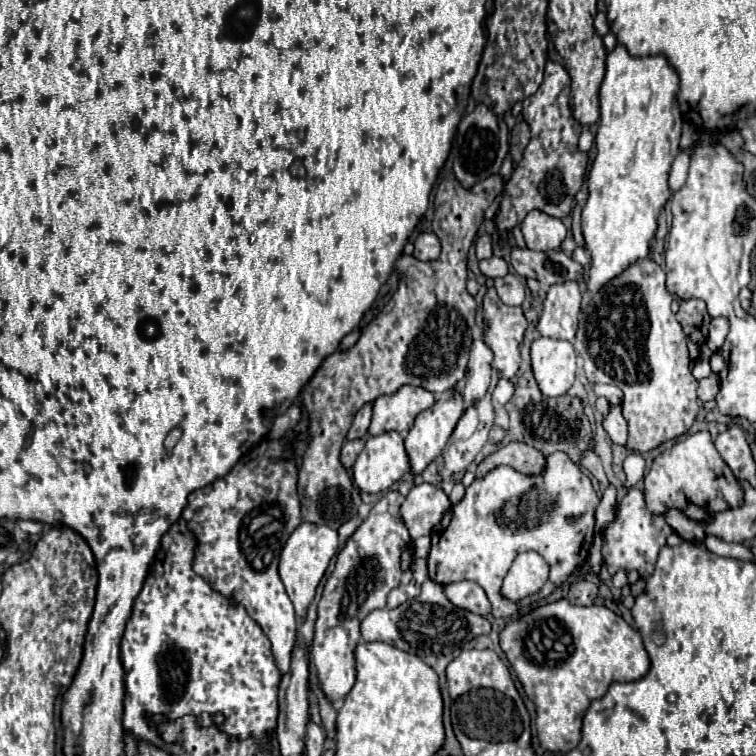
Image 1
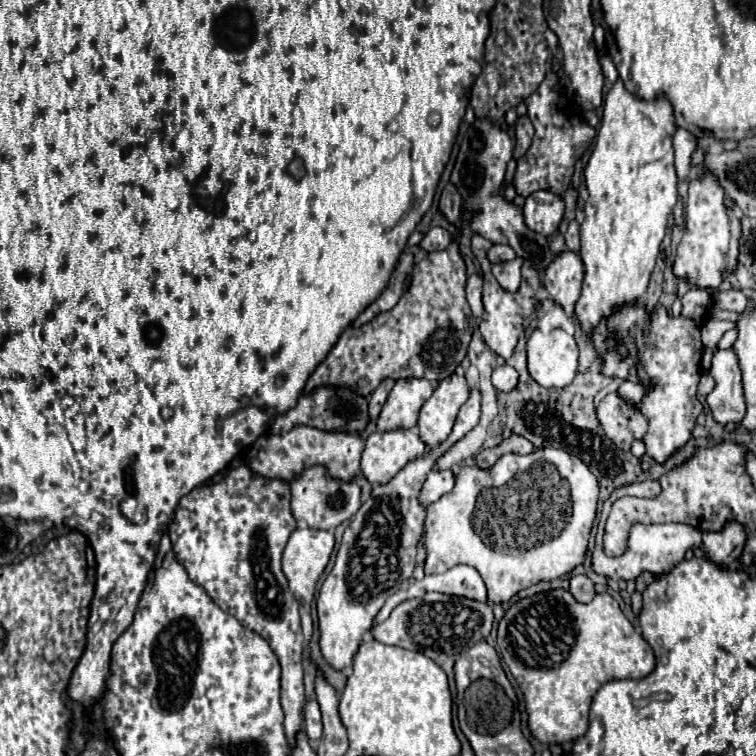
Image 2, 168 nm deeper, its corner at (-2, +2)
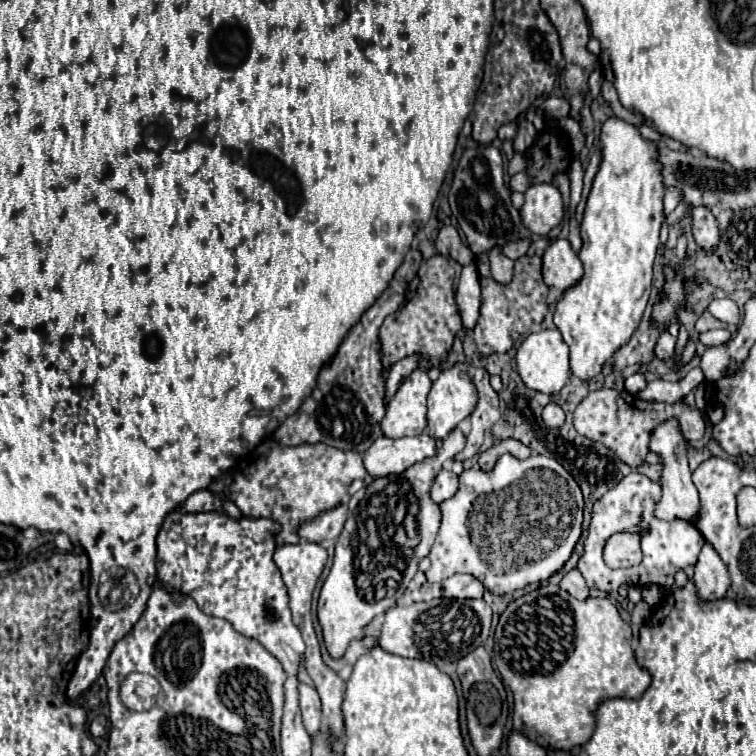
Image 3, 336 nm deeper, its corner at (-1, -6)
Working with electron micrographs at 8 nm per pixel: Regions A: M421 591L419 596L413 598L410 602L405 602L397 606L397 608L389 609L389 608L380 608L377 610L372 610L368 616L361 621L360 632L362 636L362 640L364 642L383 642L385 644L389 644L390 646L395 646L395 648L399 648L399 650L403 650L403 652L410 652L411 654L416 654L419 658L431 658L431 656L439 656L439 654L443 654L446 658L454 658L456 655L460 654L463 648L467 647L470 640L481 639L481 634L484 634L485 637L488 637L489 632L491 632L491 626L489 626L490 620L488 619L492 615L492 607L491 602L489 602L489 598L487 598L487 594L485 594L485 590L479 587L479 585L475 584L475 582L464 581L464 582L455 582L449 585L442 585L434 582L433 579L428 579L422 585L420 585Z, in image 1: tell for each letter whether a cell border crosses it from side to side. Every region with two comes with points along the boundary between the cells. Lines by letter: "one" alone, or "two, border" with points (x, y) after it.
A: two, border (443, 585), (444, 595), (454, 605), (488, 617)

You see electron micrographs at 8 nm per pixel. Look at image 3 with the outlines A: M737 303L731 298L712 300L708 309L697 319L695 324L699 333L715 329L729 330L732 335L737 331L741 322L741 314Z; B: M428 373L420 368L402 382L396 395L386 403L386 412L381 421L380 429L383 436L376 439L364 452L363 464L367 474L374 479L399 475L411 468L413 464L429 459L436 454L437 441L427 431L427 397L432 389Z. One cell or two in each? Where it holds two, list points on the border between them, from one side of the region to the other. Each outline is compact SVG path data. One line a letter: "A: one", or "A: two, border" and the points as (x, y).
A: two, border (707, 311), (721, 321), (736, 325)
B: two, border (426, 429), (411, 436), (395, 438), (383, 436)

